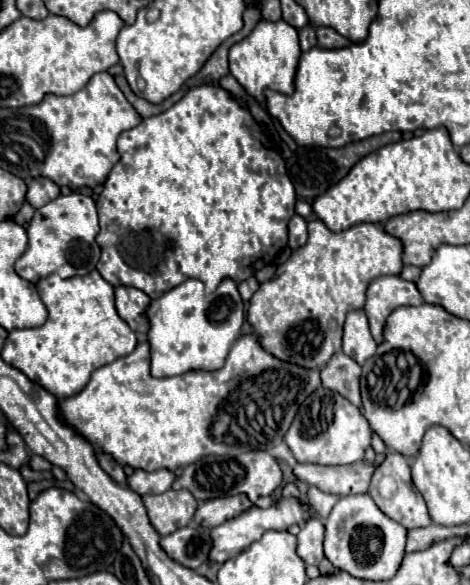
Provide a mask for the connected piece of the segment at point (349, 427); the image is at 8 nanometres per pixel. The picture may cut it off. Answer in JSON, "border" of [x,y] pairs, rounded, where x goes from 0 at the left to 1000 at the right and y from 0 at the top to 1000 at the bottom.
{"border":[[[677,662],[638,692],[638,703],[604,744],[604,754],[634,791],[740,795],[774,781],[774,771],[791,757],[791,730],[770,703],[757,692],[740,689],[740,682],[732,682],[723,672]]]}

